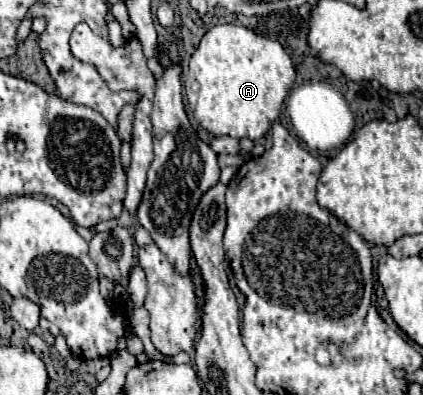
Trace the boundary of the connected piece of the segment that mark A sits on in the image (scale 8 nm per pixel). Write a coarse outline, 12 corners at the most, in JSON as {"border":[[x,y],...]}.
{"border":[[239,25],[205,33],[185,93],[213,137],[255,141],[295,67]]}

